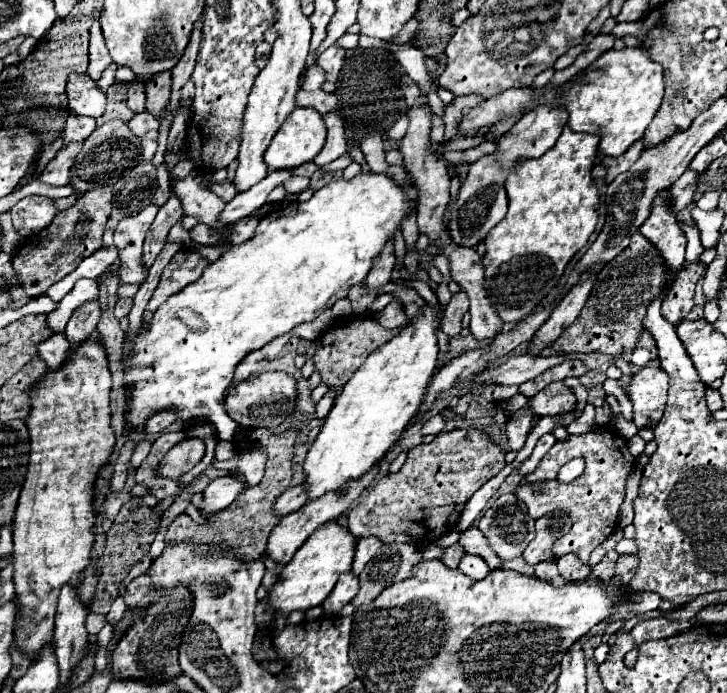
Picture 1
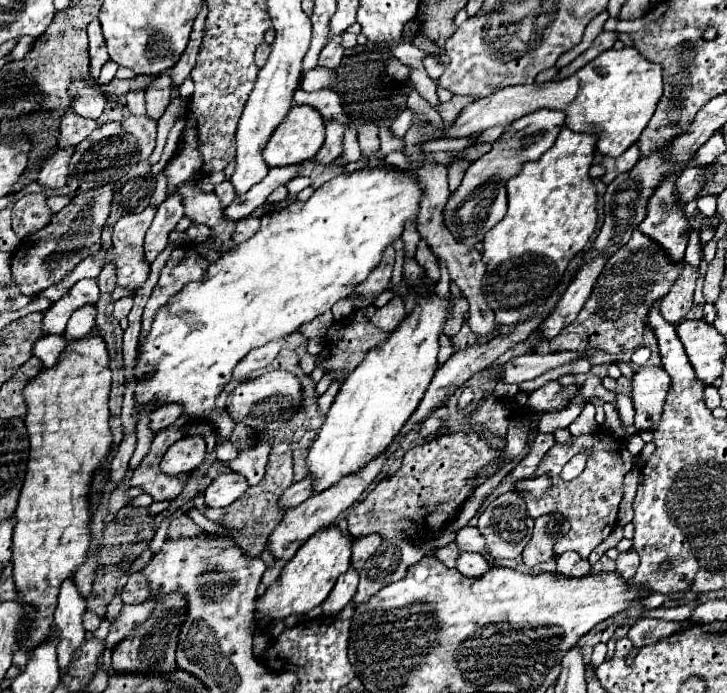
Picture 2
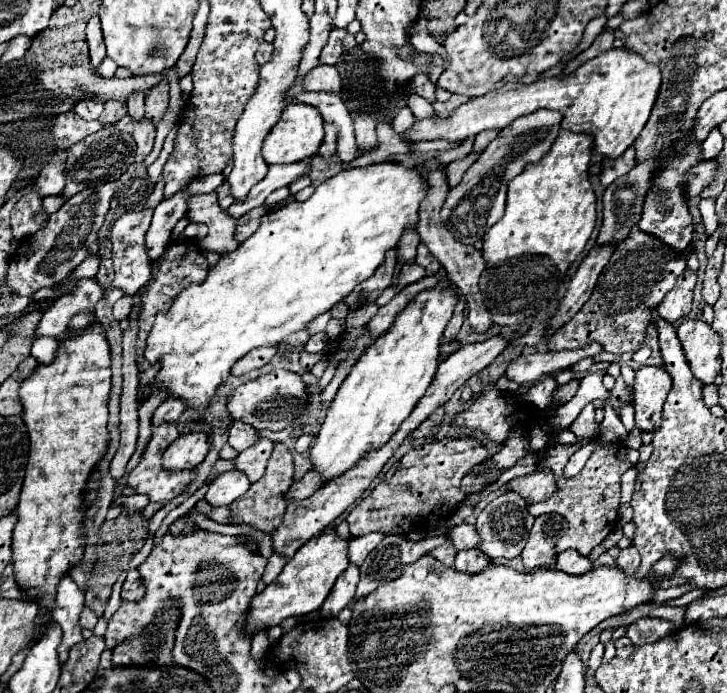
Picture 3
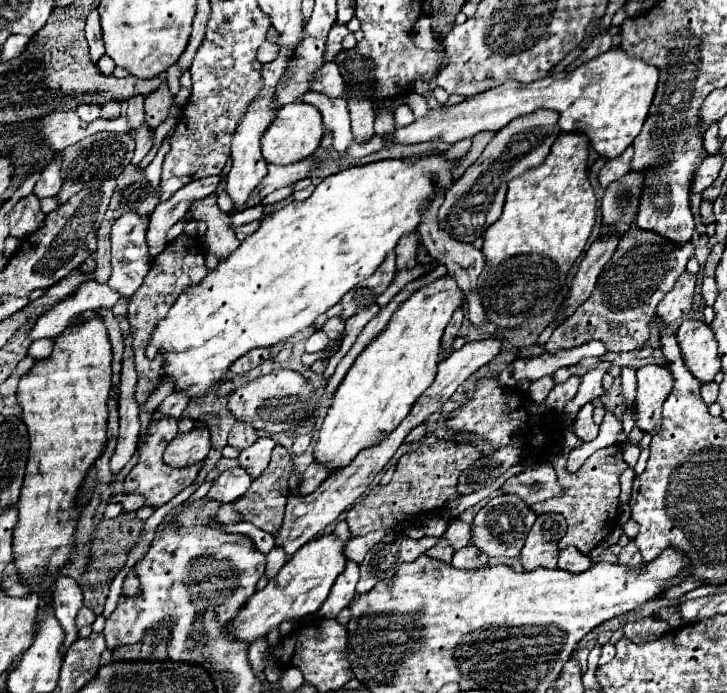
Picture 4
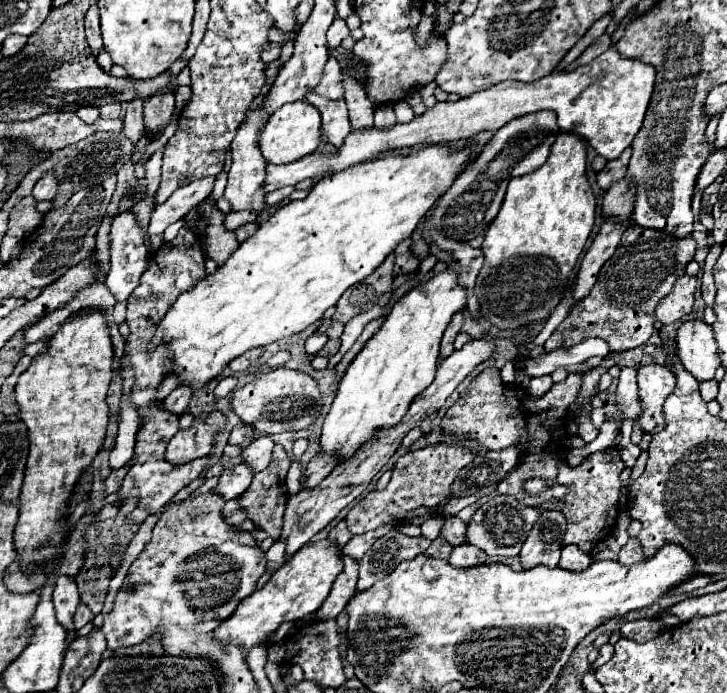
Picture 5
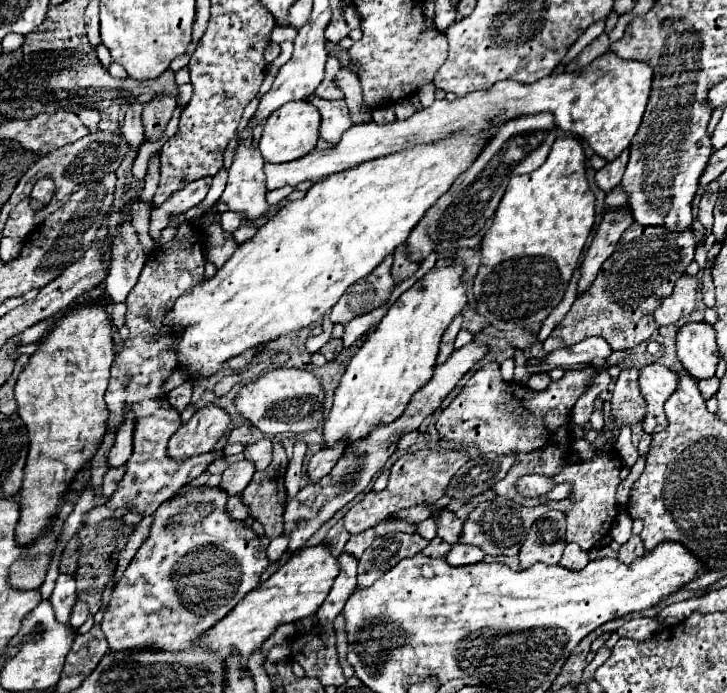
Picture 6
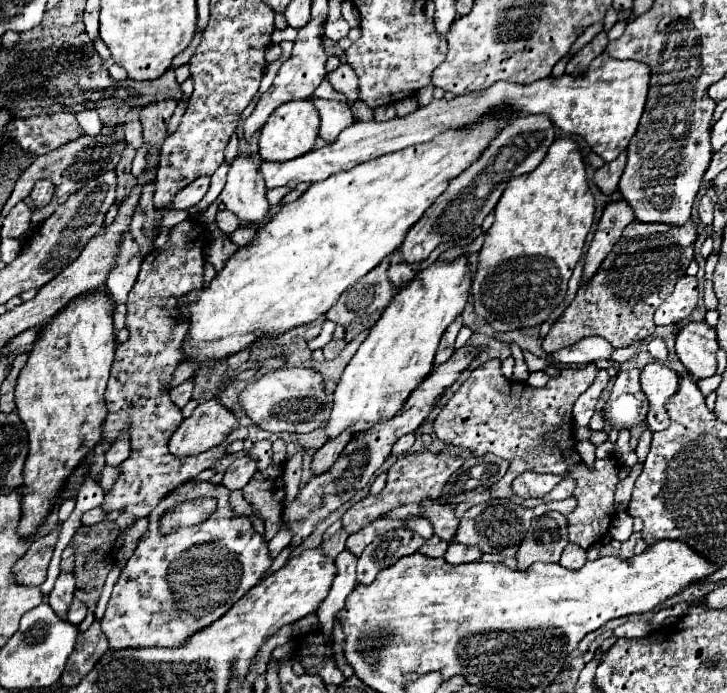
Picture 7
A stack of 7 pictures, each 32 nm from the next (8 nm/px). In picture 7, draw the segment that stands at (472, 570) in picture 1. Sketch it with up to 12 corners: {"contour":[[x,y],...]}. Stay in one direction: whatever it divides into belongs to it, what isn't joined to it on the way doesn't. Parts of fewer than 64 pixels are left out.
{"contour":[[450,544],[444,554],[448,564],[466,564],[480,560],[478,548]]}

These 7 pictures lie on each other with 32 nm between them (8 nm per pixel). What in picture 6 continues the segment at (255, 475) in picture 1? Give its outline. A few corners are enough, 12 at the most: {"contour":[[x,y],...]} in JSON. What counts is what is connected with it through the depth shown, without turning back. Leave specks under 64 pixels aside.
{"contour":[[256,440],[244,450],[256,470],[272,462],[272,440]]}

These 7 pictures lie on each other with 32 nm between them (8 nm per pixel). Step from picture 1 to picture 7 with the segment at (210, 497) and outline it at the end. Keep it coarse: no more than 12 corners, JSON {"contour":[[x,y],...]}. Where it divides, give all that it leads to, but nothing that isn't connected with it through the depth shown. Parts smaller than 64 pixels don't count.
{"contour":[[250,454],[234,460],[222,484],[240,490],[258,470]]}

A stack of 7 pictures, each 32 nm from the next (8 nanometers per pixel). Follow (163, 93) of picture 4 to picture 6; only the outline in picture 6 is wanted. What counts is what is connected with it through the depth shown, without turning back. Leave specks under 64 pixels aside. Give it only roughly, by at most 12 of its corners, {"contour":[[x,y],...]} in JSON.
{"contour":[[176,98],[144,104],[142,124],[148,142],[164,136]]}

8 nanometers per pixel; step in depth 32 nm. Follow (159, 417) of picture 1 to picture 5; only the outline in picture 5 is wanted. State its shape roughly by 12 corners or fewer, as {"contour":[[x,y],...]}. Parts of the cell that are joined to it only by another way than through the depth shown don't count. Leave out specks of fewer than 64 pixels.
{"contour":[[180,384],[164,400],[164,408],[182,414],[192,390]]}

